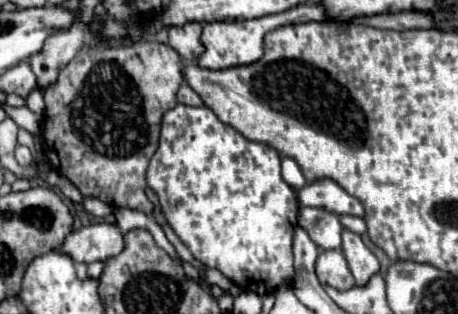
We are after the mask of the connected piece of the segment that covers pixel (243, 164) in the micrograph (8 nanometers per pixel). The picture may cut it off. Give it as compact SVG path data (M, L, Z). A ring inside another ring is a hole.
M179 103L163 115L159 147L147 169L147 185L157 193L161 211L175 235L205 267L219 269L243 291L259 295L273 293L283 281L293 283L291 241L297 223L289 221L297 221L299 201L297 191L281 177L281 157L273 147L245 139L205 105L189 107ZM281 227L289 227L289 233L281 233Z

